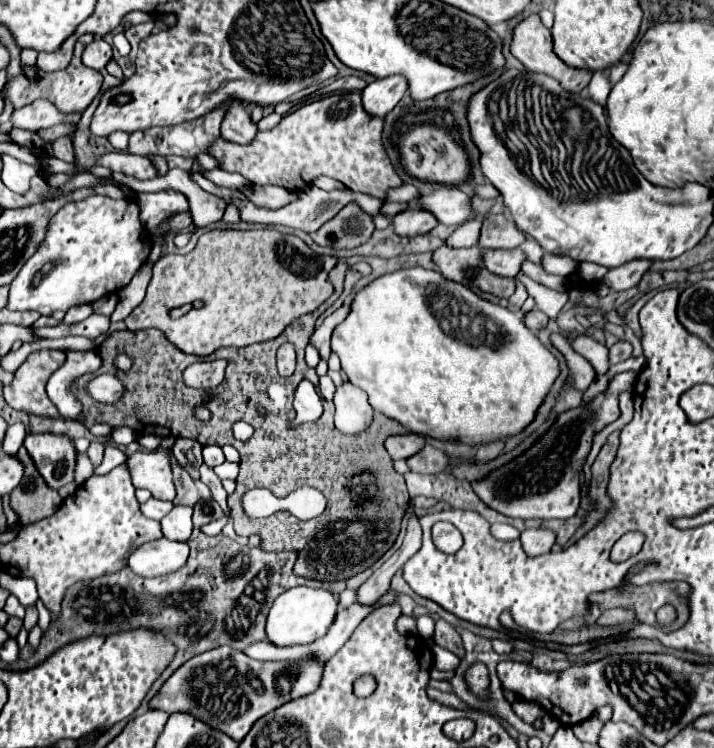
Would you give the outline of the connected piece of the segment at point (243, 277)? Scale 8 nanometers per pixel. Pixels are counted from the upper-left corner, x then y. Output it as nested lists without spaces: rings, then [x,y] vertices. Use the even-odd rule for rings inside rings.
[[[215,228],[215,230],[207,232],[207,234],[203,234],[203,236],[199,238],[197,246],[195,246],[189,254],[183,254],[183,256],[179,256],[179,254],[165,254],[165,256],[161,256],[161,258],[155,262],[155,266],[153,266],[153,278],[151,278],[151,282],[149,282],[149,286],[147,286],[147,294],[145,294],[143,302],[125,318],[125,324],[127,324],[129,330],[157,328],[157,330],[161,330],[161,332],[165,334],[165,338],[167,338],[173,346],[181,348],[181,352],[185,352],[185,354],[195,354],[195,356],[209,356],[209,354],[213,354],[217,348],[223,348],[223,346],[243,348],[243,346],[257,344],[257,342],[263,342],[263,340],[273,340],[273,338],[277,338],[295,318],[299,318],[301,314],[313,312],[319,304],[323,304],[323,302],[333,294],[333,284],[329,282],[329,272],[333,270],[335,264],[337,264],[337,256],[319,256],[319,254],[315,254],[301,238],[297,238],[297,236],[293,236],[293,234],[281,234],[281,232],[269,230],[269,228],[265,228],[265,230],[245,230],[245,232],[243,232],[243,230],[217,230],[217,228]],[[195,300],[201,300],[201,302],[203,302],[203,308],[191,308],[187,314],[183,314],[183,316],[177,318],[177,320],[173,320],[173,318],[169,316],[169,312],[171,312],[173,308],[179,308],[179,306],[185,306],[185,304],[193,304]]]

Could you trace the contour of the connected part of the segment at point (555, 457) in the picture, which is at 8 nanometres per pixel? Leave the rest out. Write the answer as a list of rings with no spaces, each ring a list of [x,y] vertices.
[[[635,372],[617,374],[607,392],[599,394],[591,404],[577,406],[559,416],[555,426],[537,442],[527,454],[517,458],[515,462],[499,468],[489,478],[481,482],[473,482],[475,494],[493,510],[513,516],[513,518],[571,518],[579,510],[579,490],[575,484],[575,460],[585,460],[593,434],[603,430],[607,424],[615,422],[621,416],[617,394],[623,390],[631,390],[635,386]]]

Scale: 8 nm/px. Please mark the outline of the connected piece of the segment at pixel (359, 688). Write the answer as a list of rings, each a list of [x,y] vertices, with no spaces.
[[[365,674],[365,676],[361,676],[361,678],[355,682],[353,692],[355,692],[355,696],[369,696],[369,692],[375,690],[375,686],[377,686],[375,678],[369,676],[369,674]]]

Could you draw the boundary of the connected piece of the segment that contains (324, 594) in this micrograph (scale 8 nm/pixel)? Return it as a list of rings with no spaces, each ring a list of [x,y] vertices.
[[[295,586],[283,592],[267,618],[267,640],[277,646],[293,646],[293,644],[311,644],[317,638],[325,636],[331,628],[335,614],[337,614],[339,600],[335,594],[323,588],[309,588],[309,586]]]

